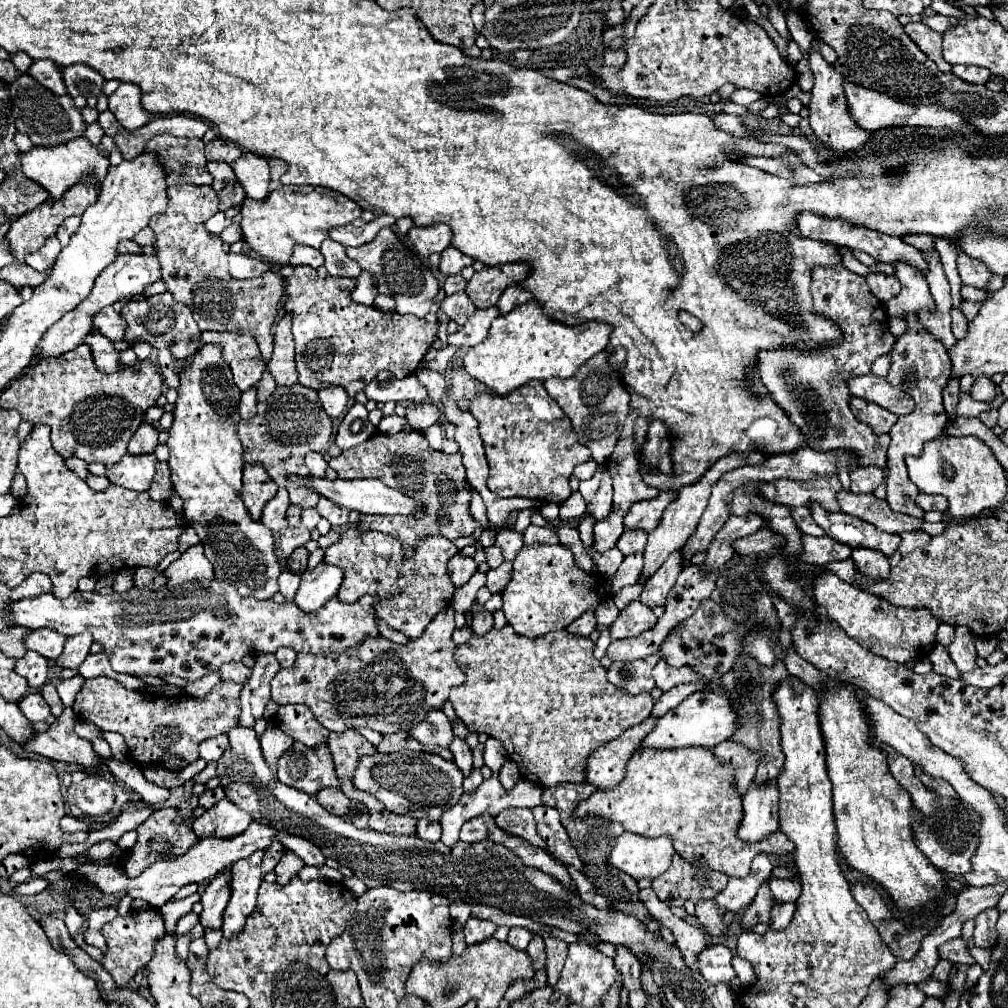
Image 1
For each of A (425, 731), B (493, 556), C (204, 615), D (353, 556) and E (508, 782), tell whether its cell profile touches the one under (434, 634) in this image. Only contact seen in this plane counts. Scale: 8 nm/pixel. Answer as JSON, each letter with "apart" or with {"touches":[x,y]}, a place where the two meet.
{"A":{"touches":[424,719]},"B":"apart","C":{"touches":[338,651]},"D":{"touches":[429,622]},"E":"apart"}

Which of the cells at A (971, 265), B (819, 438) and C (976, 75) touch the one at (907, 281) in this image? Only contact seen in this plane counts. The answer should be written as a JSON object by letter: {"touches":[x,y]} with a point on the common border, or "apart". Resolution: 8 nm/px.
{"A":"apart","B":{"touches":[885,309]},"C":"apart"}

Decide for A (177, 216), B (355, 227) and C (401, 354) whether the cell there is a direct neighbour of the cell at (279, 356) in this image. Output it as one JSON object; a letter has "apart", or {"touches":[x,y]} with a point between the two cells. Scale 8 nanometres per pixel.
{"A":{"touches":[273,341]},"B":"apart","C":{"touches":[293,344]}}

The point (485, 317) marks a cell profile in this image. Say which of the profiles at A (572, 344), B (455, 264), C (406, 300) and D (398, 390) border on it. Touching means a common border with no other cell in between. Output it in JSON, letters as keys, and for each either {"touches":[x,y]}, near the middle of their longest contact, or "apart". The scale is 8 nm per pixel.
{"A":{"touches":[485,337]},"B":"apart","C":"apart","D":"apart"}

